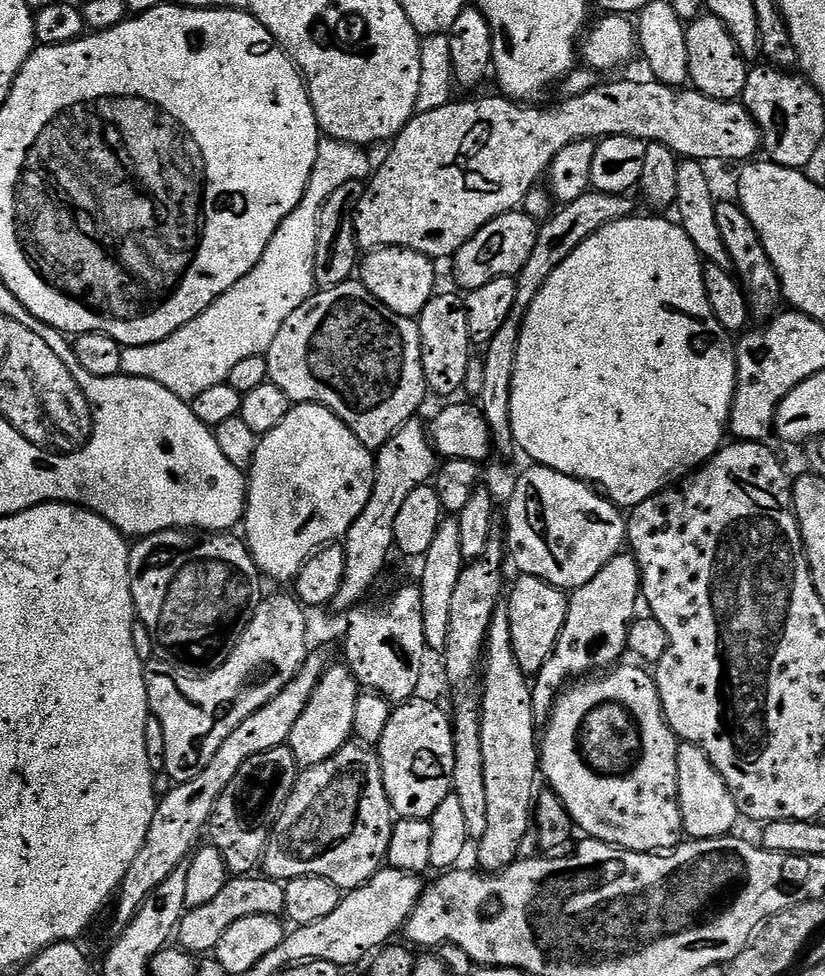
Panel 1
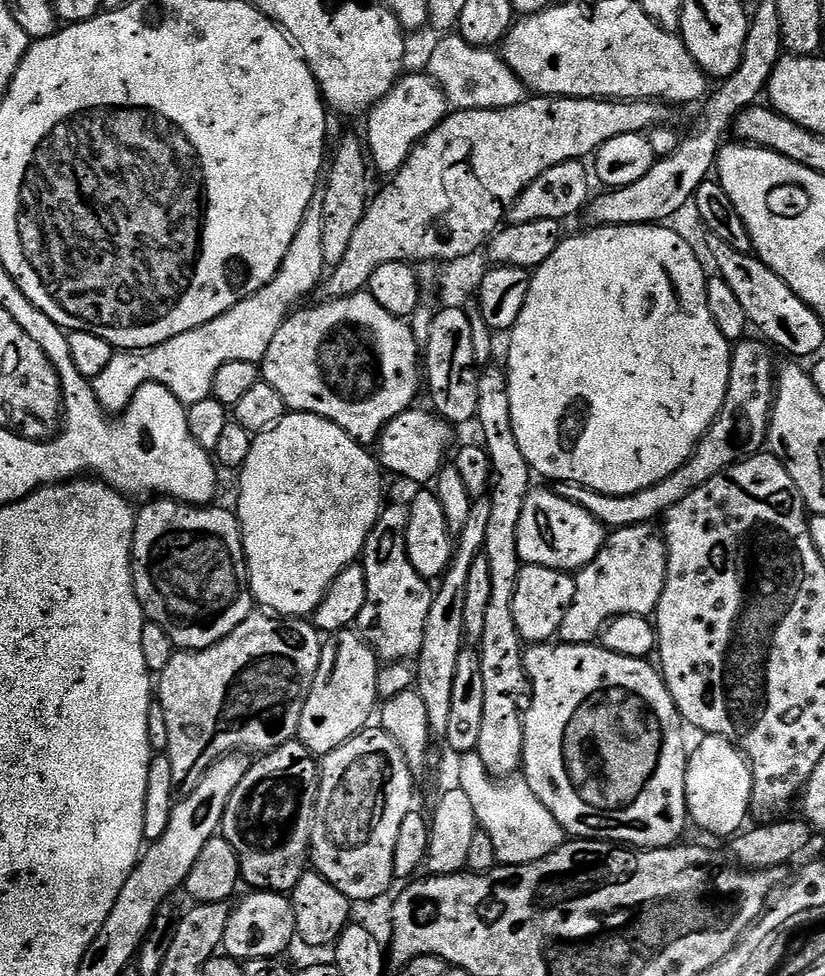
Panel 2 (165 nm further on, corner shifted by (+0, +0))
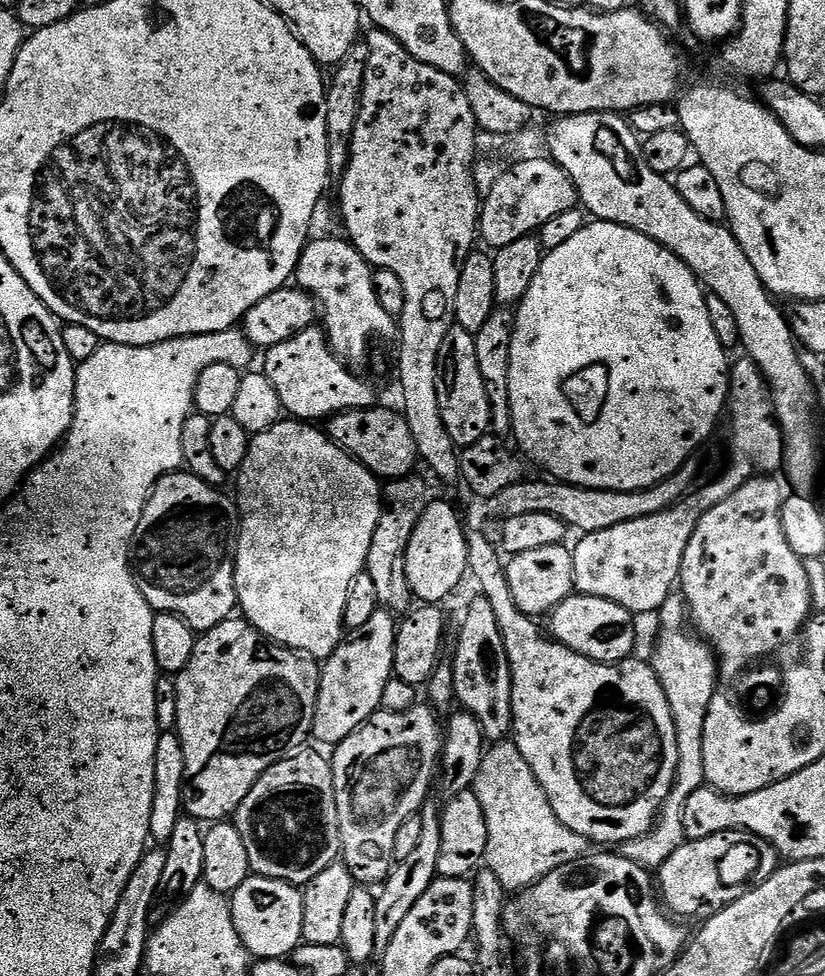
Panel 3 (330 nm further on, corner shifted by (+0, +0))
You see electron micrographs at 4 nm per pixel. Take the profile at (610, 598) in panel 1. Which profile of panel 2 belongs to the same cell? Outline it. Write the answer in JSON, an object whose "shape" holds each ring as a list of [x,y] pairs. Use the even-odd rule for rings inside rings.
{"shape":[[[635,524],[609,531],[602,550],[575,573],[574,602],[566,610],[559,643],[590,644],[601,639],[608,621],[619,616],[651,617],[662,598],[668,569],[668,547],[652,524]]]}

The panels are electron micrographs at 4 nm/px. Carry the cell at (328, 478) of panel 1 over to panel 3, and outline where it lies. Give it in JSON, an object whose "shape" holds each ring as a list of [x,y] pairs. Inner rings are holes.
{"shape":[[[284,418],[270,430],[257,432],[252,436],[248,457],[238,473],[238,479],[240,479],[238,507],[241,517],[240,549],[236,552],[236,599],[243,619],[255,626],[262,635],[267,636],[275,644],[283,644],[285,648],[293,648],[296,652],[317,662],[323,662],[330,654],[334,654],[334,650],[346,636],[344,627],[346,598],[350,594],[350,586],[356,581],[358,574],[365,571],[368,562],[370,542],[374,538],[374,530],[378,526],[382,507],[382,484],[361,460],[351,456],[344,448],[339,448],[327,431],[320,429],[319,432],[316,428],[319,427],[308,422]]]}

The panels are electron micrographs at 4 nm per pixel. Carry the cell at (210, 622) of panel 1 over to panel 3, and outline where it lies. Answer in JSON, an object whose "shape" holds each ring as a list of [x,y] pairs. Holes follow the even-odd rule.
{"shape":[[[173,470],[154,486],[152,496],[146,502],[146,510],[140,519],[140,525],[136,531],[136,540],[138,543],[134,548],[134,568],[138,573],[138,580],[142,594],[146,602],[152,607],[153,612],[169,612],[178,614],[189,624],[197,634],[208,632],[214,626],[218,626],[223,620],[229,619],[237,611],[238,601],[236,599],[236,552],[240,549],[240,510],[235,499],[232,500],[226,493],[220,492],[217,485],[208,483],[201,476],[187,470]]]}

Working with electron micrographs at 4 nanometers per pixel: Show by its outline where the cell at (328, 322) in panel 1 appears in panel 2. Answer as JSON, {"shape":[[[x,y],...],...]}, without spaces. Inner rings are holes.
{"shape":[[[367,290],[337,300],[325,299],[323,303],[302,312],[293,311],[274,334],[274,342],[270,342],[262,361],[263,383],[282,394],[285,409],[321,416],[346,430],[359,444],[375,445],[384,427],[417,403],[420,386],[422,390],[421,345],[411,323],[390,314],[390,310],[382,310]]]}

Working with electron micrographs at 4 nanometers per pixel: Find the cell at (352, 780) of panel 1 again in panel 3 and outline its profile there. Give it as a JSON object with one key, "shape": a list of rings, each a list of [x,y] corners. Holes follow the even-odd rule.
{"shape":[[[418,702],[415,706],[407,708],[404,712],[385,712],[378,710],[368,719],[367,724],[360,727],[354,734],[350,734],[340,744],[335,745],[333,752],[336,753],[331,753],[332,773],[336,779],[340,833],[342,834],[342,860],[343,863],[348,865],[348,869],[352,871],[352,877],[356,879],[357,885],[380,886],[392,875],[396,854],[394,850],[394,838],[398,838],[398,829],[402,827],[402,822],[406,822],[406,818],[417,815],[420,809],[423,808],[425,800],[429,799],[431,792],[428,791],[432,788],[432,779],[435,778],[436,772],[438,776],[438,765],[442,760],[442,745],[446,740],[445,733],[442,731],[442,720],[440,724],[440,720],[436,715],[438,715],[437,709],[424,702]]]}

